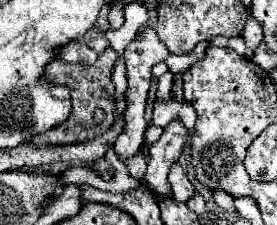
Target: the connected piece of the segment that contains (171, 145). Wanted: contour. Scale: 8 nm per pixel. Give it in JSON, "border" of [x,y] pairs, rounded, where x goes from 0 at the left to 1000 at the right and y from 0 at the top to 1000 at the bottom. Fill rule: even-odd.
{"border":[[[628,524],[585,587],[585,604],[542,649],[542,720],[520,773],[520,818],[563,862],[563,880],[606,880],[621,862],[606,818],[606,764],[621,720],[657,693],[679,622],[679,578],[650,524]]]}

